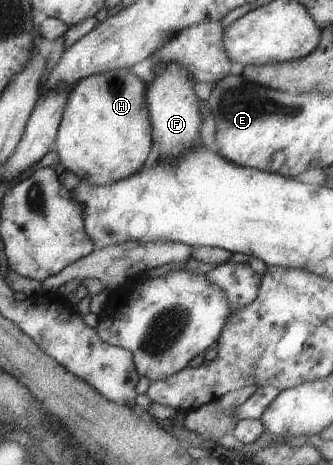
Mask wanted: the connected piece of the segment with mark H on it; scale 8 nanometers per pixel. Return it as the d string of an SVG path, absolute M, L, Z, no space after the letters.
M132 68L93 74L78 81L69 91L57 132L55 151L60 156L60 164L94 186L104 186L136 174L143 169L154 142L148 107L147 83L137 77Z

